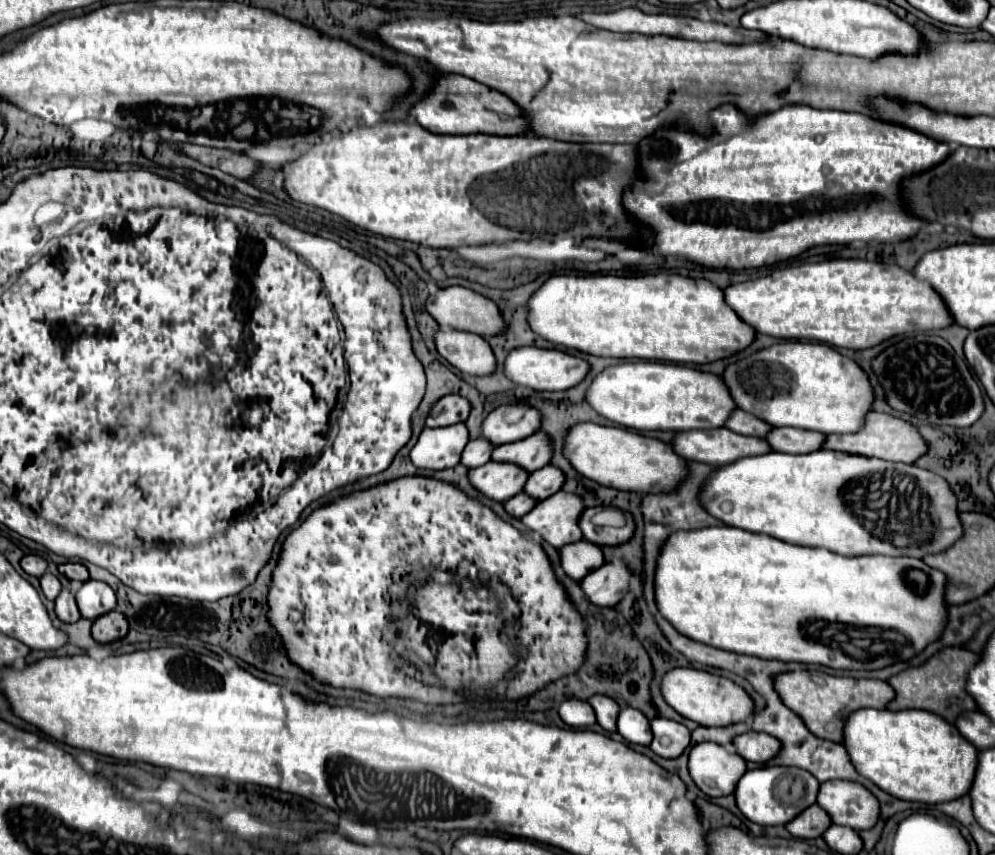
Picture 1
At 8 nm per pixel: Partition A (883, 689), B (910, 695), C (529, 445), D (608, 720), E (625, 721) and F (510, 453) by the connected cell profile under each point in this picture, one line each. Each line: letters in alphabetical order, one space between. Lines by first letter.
A
B
C F
D
E

